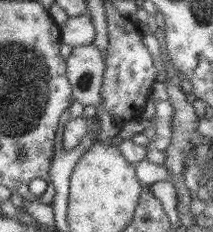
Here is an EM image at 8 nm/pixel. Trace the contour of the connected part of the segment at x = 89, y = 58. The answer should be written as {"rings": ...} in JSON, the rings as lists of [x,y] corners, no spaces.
{"rings":[[[93,43],[73,48],[65,60],[66,74],[73,101],[84,107],[98,106],[101,102],[103,74],[107,66],[105,56]]]}

